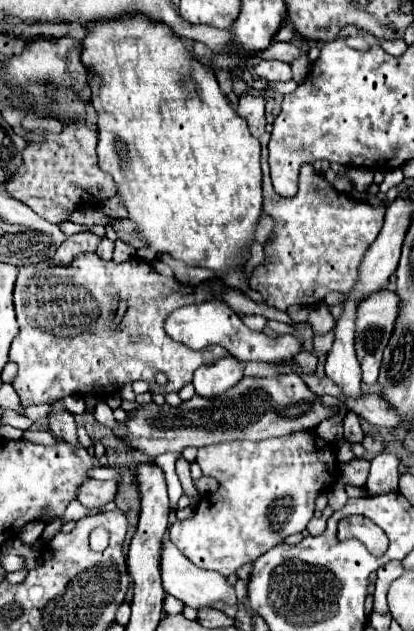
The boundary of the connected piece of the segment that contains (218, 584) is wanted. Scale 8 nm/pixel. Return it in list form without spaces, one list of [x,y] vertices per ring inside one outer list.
[[[164,541],[162,543],[162,549],[160,549],[160,575],[162,575],[164,591],[170,593],[170,595],[174,595],[174,597],[178,597],[188,607],[194,607],[194,609],[210,607],[216,601],[224,601],[228,605],[234,605],[236,603],[234,587],[228,585],[226,577],[222,577],[216,571],[206,571],[206,569],[196,567],[170,541]]]

